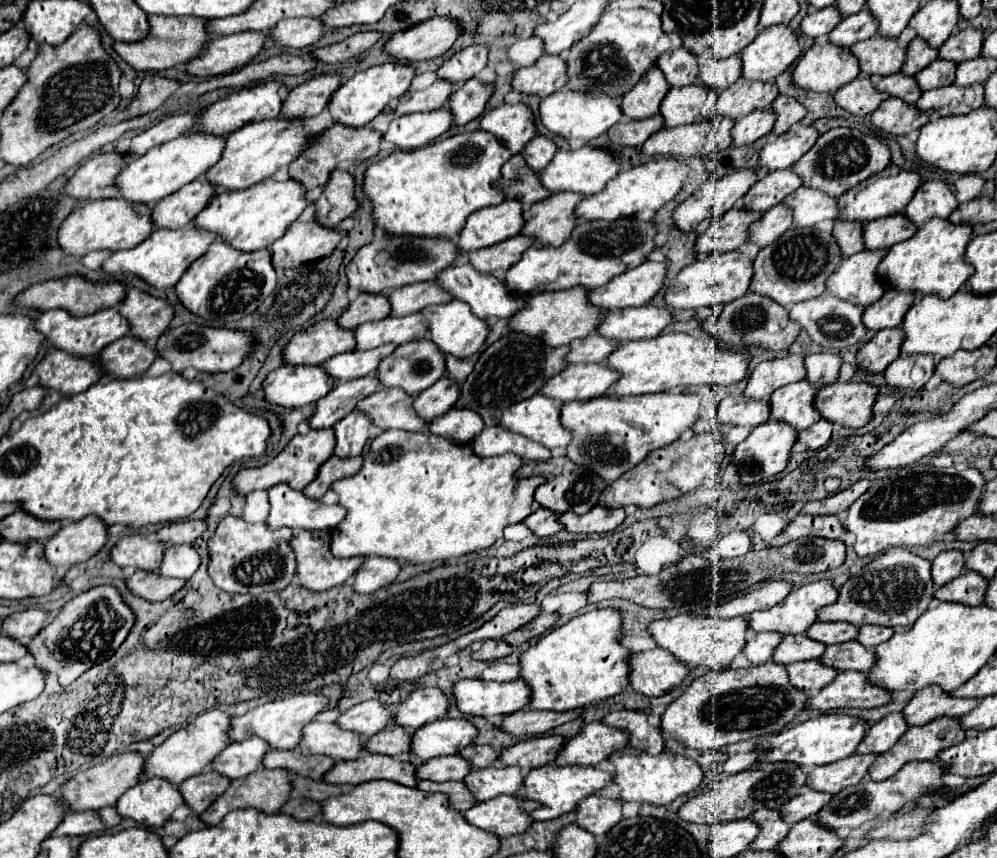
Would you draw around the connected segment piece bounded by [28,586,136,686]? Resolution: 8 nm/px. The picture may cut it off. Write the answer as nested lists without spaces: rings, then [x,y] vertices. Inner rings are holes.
[[[96,586],[96,588],[90,588],[88,592],[74,596],[60,610],[60,614],[48,624],[48,628],[42,628],[40,634],[28,644],[28,650],[34,656],[36,666],[40,666],[46,672],[58,674],[60,684],[68,686],[88,668],[110,658],[118,650],[118,646],[126,640],[134,620],[136,616],[132,616],[132,610],[128,608],[128,604],[124,604],[118,588]],[[88,622],[96,622],[96,626],[92,626],[90,630]],[[104,624],[108,628],[104,628]]]

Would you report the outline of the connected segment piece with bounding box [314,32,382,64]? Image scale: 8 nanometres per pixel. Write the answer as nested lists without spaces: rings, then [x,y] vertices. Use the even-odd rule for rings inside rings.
[[[360,32],[360,34],[352,34],[352,36],[348,36],[346,40],[338,42],[338,44],[318,48],[314,52],[314,56],[320,62],[330,62],[330,64],[348,62],[348,60],[360,56],[362,52],[366,52],[368,48],[372,48],[380,38],[382,38],[382,32]]]

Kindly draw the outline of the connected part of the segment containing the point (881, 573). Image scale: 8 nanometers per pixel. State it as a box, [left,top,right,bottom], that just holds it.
[818,548,934,626]

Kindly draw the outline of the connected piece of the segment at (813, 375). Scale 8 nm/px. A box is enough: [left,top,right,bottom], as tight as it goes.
[806,354,842,386]

